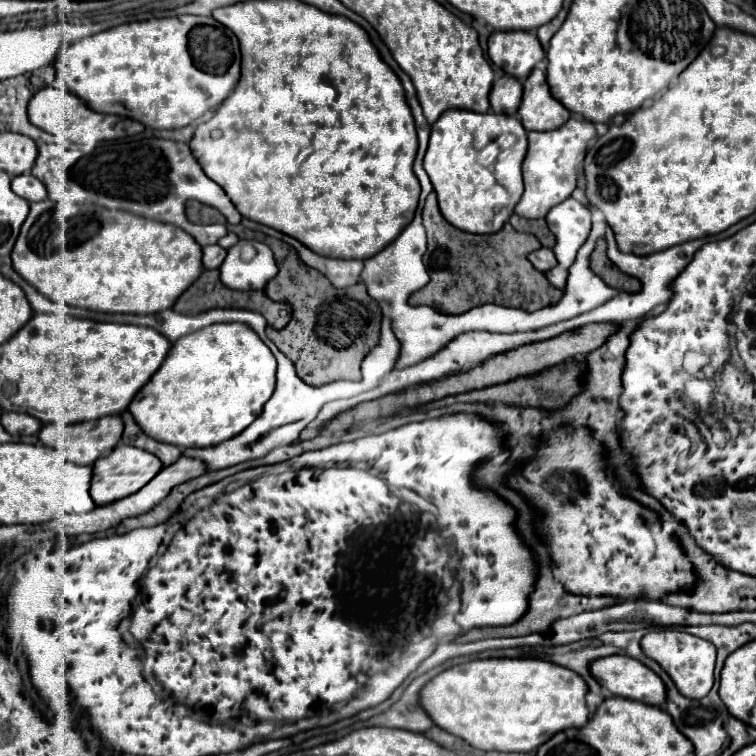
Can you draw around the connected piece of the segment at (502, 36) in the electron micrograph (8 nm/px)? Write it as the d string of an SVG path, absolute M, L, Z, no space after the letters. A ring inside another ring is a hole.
M524 30L494 32L488 40L488 56L502 70L520 82L528 78L532 68L544 60L544 50L536 40L536 34Z

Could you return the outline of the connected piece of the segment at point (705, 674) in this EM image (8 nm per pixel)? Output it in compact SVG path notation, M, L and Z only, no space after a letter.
M658 630L658 632L648 632L642 638L642 650L648 658L656 660L674 680L676 688L686 696L686 698L704 698L712 684L714 684L714 662L716 662L716 648L698 636L678 632L678 630Z

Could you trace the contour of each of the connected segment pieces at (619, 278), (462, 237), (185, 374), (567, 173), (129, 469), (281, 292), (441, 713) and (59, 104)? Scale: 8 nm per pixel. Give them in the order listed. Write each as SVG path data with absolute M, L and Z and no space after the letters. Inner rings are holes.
M598 238L596 242L596 248L590 256L590 264L592 264L592 270L612 288L616 290L624 290L624 292L638 292L642 288L640 280L638 278L632 278L624 272L620 272L620 268L616 268L608 258L606 258L606 240L604 238Z
M436 194L426 198L424 206L424 228L428 234L428 250L424 254L424 264L430 274L430 282L410 296L412 306L432 306L444 314L462 314L480 304L500 304L510 308L522 308L526 312L536 312L540 308L552 306L564 294L554 288L546 276L532 268L526 254L540 248L540 242L532 234L522 234L506 224L496 234L474 236L470 232L458 230L448 224L438 210Z
M240 322L214 324L176 340L156 376L134 396L128 410L154 440L180 448L206 448L248 428L262 414L274 386L276 358L256 332Z
M572 116L562 128L552 132L530 132L528 152L522 162L524 194L516 206L516 214L524 218L544 218L550 208L572 196L578 186L576 166L582 164L590 140L596 138L596 128L584 118Z
M118 444L108 456L96 460L90 496L92 496L92 500L96 500L98 506L126 498L126 496L134 494L136 490L140 490L144 484L148 484L152 480L152 476L156 476L156 472L160 472L160 468L162 468L160 460L156 460L156 456L152 456L150 452L140 452L140 448L132 448L128 444Z
M188 202L186 216L192 222L198 224L210 224L210 222L222 222L230 232L238 232L242 238L256 238L264 244L268 244L274 252L278 274L272 278L266 286L266 294L270 300L288 302L292 306L292 320L286 328L274 330L266 328L266 336L278 346L278 350L290 358L296 366L298 376L312 386L322 386L334 380L360 380L360 362L364 356L378 344L380 340L380 320L382 312L376 300L372 300L364 288L362 282L350 286L350 288L334 288L326 276L322 276L318 270L312 270L306 266L296 250L288 246L286 242L280 242L276 238L268 238L262 232L246 232L242 226L230 226L220 212L214 208L200 204L200 202ZM320 348L324 354L324 360L320 360Z
M488 658L470 660L444 670L422 688L420 700L424 710L430 712L428 716L434 720L434 724L466 740L470 746L498 752L532 752L556 732L582 728L588 722L590 710L586 704L586 694L588 686L584 680L580 680L576 672L568 672L568 668L560 668L558 664L548 664L538 658Z
M46 86L34 94L34 98L28 104L28 116L30 116L34 126L38 126L38 128L42 128L42 130L46 130L58 138L66 138L70 142L76 142L76 144L118 140L118 138L126 138L126 136L136 136L144 130L144 126L136 120L94 112L86 106L84 100L80 100L72 92L66 92L66 90L54 88L54 86Z

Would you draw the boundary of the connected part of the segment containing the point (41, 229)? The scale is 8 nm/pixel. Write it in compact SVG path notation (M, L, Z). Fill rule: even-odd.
M44 200L44 202L34 202L30 204L30 214L26 218L26 222L22 224L22 232L14 244L12 250L12 264L14 270L28 280L28 284L32 284L40 294L48 296L54 302L62 302L68 306L80 306L80 308L88 308L88 310L96 310L96 312L130 312L130 314L156 314L162 312L166 308L172 308L172 304L178 300L178 296L182 292L186 292L192 282L200 276L200 272L204 270L202 266L202 246L184 230L180 230L178 226L170 226L158 220L150 220L144 216L136 216L132 212L124 212L124 210L108 210L108 208L100 208L100 206L92 206L92 204L84 204L80 206L80 212L74 216L58 216L56 212L56 202L54 200Z

